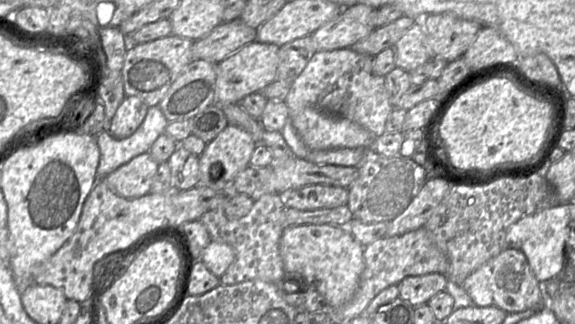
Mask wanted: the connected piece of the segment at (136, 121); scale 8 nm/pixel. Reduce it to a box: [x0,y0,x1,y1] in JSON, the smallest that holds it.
[109,96,148,139]

